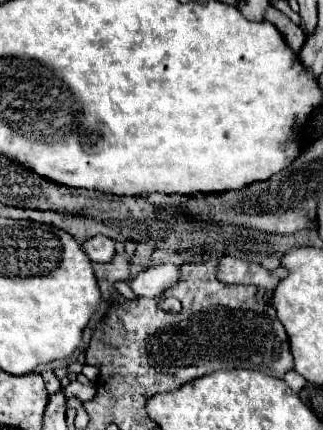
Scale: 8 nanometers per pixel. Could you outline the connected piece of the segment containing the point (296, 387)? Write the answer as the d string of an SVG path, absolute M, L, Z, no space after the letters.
M294 370L286 372L286 376L282 376L282 380L284 380L294 392L300 392L300 388L306 384L306 380L304 380L298 372L294 372Z

